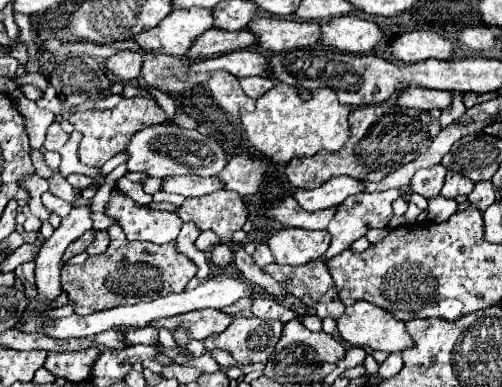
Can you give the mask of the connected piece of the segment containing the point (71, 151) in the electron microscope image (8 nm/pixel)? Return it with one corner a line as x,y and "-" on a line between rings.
81,133
70,134
70,139
68,139
68,143
58,151
60,155
62,155
62,163
60,163
60,167
58,167
58,171
60,171
60,175
64,175
64,177
68,177
68,175
72,175
72,173
82,173
82,175
92,175
92,177
98,177
98,171
96,169
86,169
86,165
80,165
78,161
78,143
80,143
82,138

